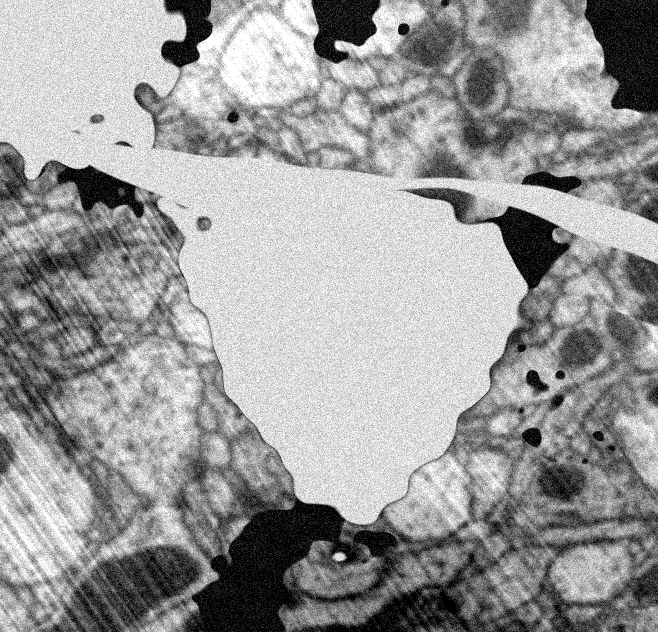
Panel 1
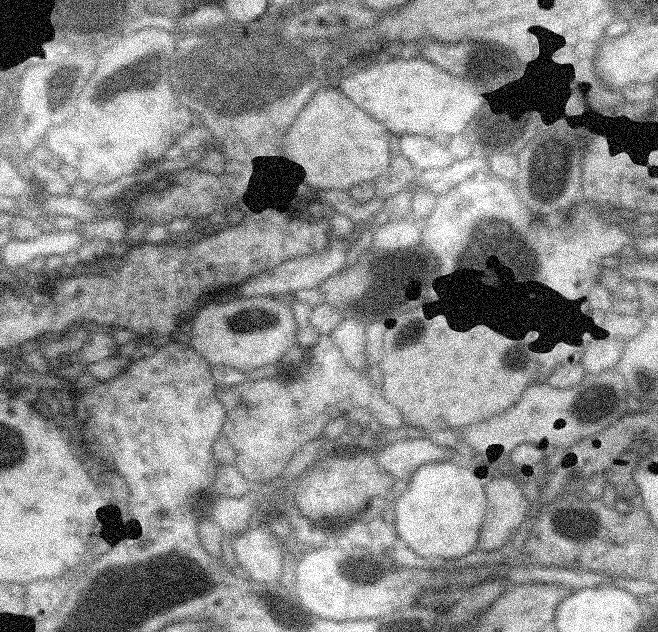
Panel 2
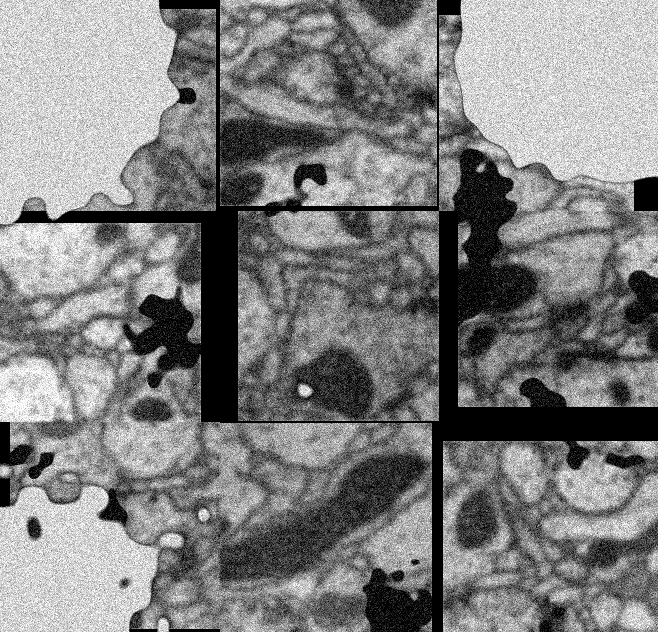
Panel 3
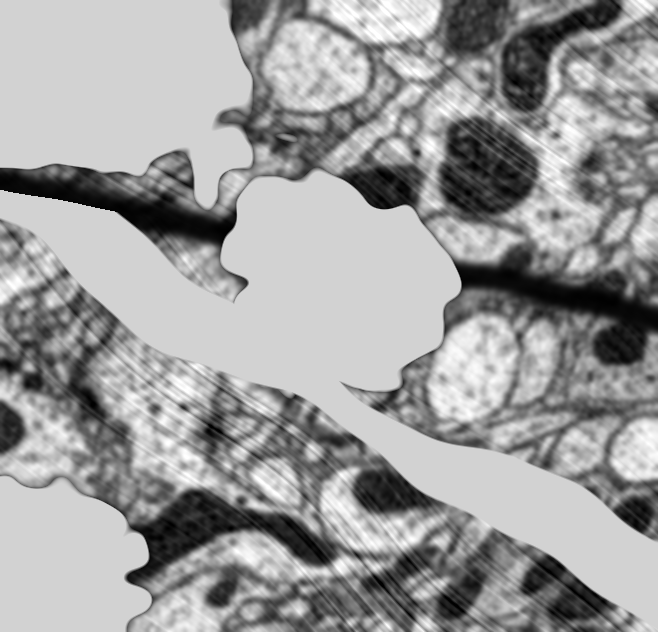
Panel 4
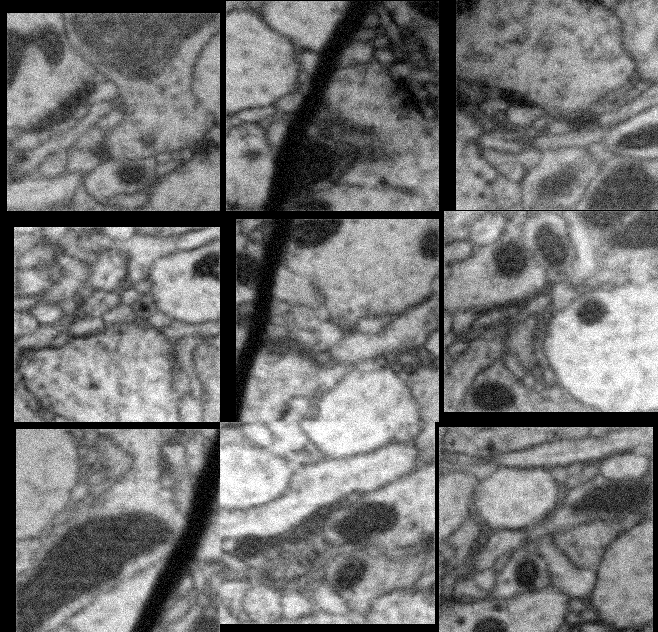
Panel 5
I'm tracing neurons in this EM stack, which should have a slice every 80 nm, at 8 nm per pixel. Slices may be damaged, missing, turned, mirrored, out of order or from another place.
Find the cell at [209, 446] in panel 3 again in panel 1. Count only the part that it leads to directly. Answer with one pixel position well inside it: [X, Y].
[350, 73]

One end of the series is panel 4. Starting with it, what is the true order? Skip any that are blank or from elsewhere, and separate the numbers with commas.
4, 2, 1, 5, 3

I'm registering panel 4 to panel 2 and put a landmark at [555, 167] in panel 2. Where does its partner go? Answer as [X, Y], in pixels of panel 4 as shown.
[529, 67]

